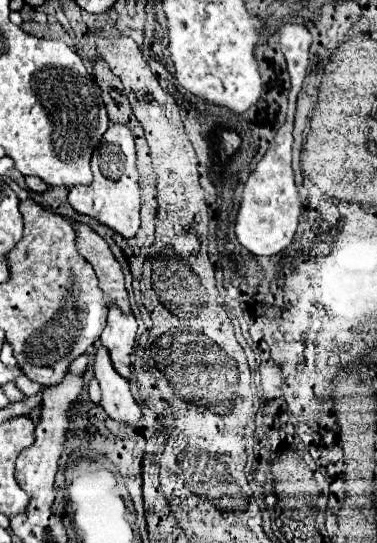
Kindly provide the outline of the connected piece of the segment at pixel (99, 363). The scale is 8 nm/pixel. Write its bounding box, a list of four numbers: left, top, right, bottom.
[94,345,142,427]

